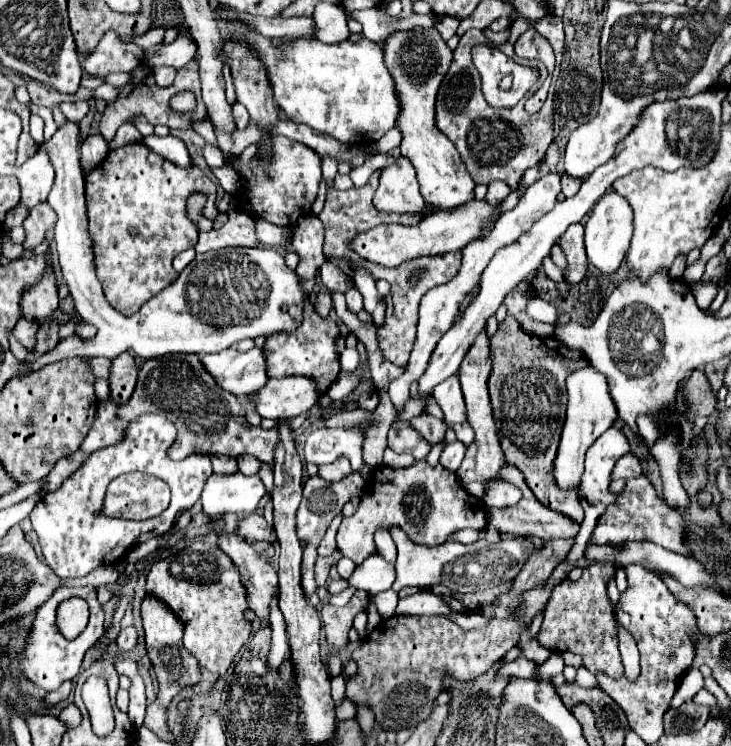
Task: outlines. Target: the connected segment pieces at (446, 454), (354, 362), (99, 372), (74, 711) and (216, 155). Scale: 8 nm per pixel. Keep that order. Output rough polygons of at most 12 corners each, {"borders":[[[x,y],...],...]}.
{"borders":[[[456,440],[444,447],[439,462],[455,472],[466,446]],[[344,349],[340,355],[342,373],[358,367],[358,351]],[[105,357],[90,359],[95,377],[108,378],[111,360]],[[75,704],[61,711],[59,719],[72,729],[82,717]],[[210,143],[204,145],[204,159],[210,167],[222,167],[224,155]]]}

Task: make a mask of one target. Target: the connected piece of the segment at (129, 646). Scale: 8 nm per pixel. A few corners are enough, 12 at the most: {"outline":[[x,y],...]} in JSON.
{"outline":[[124,627],[116,639],[118,651],[128,653],[136,647],[136,627]]}

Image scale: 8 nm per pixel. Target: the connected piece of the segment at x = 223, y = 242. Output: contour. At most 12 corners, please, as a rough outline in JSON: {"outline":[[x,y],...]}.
{"outline":[[228,213],[228,223],[200,231],[196,253],[260,247],[254,219]]}

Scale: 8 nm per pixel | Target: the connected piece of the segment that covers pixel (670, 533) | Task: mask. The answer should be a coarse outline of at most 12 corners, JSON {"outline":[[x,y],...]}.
{"outline":[[628,479],[589,543],[652,541],[684,553],[680,513]]}

